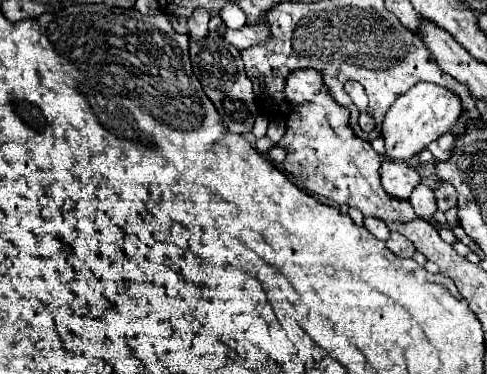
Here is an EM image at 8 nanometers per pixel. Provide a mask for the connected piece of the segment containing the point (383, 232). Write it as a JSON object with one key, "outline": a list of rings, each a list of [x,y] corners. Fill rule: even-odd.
{"outline":[[[365,218],[365,228],[377,238],[377,240],[387,240],[389,238],[389,230],[387,226],[379,220],[379,218]]]}

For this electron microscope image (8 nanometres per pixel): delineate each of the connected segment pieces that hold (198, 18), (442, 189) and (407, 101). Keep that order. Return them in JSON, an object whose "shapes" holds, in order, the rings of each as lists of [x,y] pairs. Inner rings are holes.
{"shapes":[[[[197,8],[191,18],[187,20],[187,28],[189,28],[189,38],[191,40],[201,40],[207,34],[207,22],[209,22],[209,12],[203,8]]],[[[441,182],[435,190],[435,196],[439,196],[437,198],[437,204],[439,204],[439,210],[449,210],[451,206],[455,206],[455,202],[457,202],[457,196],[455,196],[455,188],[451,186],[451,184],[445,184],[445,182]]],[[[427,82],[415,84],[409,92],[399,96],[399,100],[395,100],[385,114],[381,126],[381,136],[385,140],[385,156],[395,162],[409,160],[411,156],[425,150],[429,142],[443,136],[451,128],[451,124],[457,122],[459,116],[461,116],[461,102],[453,92]]]]}

